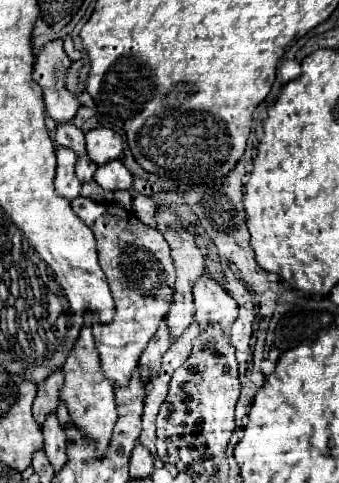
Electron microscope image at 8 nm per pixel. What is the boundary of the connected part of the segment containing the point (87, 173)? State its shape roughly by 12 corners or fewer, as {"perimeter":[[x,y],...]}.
{"perimeter":[[89,156],[77,158],[75,174],[81,182],[93,180],[97,166]]}

